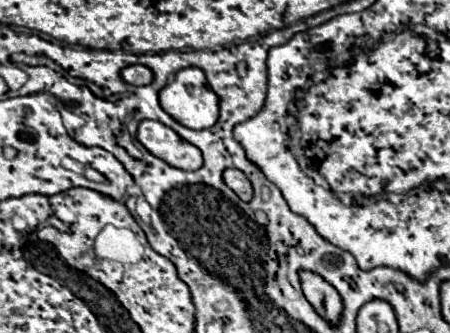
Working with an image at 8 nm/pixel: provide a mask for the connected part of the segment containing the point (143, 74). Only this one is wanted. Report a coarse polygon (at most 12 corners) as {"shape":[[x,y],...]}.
{"shape":[[129,65],[121,71],[129,85],[147,85],[153,79],[149,67]]}

